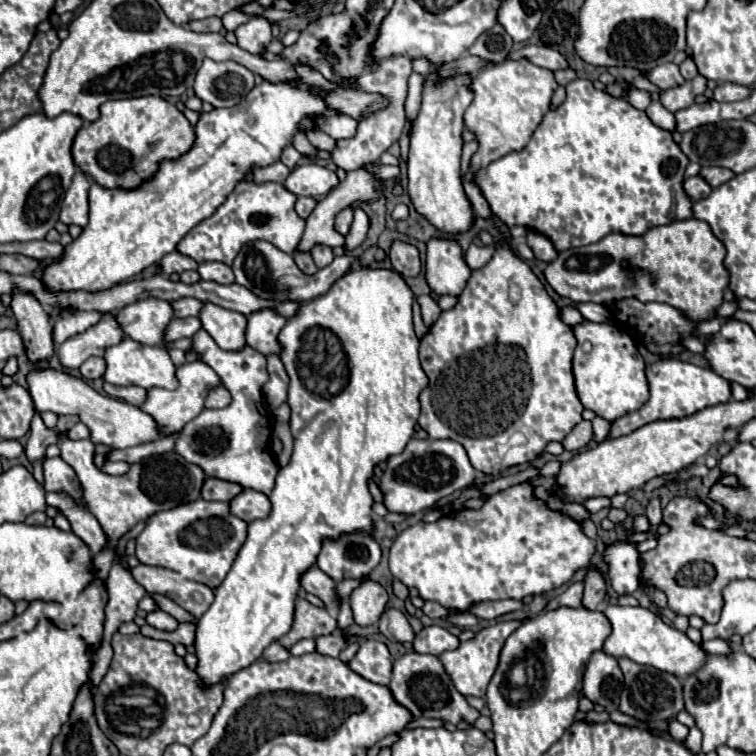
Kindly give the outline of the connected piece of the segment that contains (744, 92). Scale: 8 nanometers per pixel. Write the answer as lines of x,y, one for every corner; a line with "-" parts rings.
723,82
713,90
713,98
717,102
737,102
741,98
747,98
751,94
751,88
741,86
741,84
733,84
733,82

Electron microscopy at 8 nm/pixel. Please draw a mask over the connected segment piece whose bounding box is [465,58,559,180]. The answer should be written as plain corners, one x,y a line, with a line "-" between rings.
527,58
505,60
503,66
485,68
473,78
471,88
475,92
475,98
465,112
465,124
471,132
475,132
479,150
471,158
467,180
473,180
473,172
477,168
527,146
535,128
541,124
545,112
549,110
551,96
557,86
559,84
551,70
535,66

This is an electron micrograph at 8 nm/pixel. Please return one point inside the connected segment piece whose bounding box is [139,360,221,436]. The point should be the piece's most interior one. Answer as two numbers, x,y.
171,409

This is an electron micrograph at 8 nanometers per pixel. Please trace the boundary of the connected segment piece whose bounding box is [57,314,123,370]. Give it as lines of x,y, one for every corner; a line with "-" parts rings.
107,314
101,318
101,322
97,326
65,340
59,346
57,356
65,370
77,370
89,356
103,356
105,350
109,346
121,342
121,338
123,338
123,334
115,322
115,316

